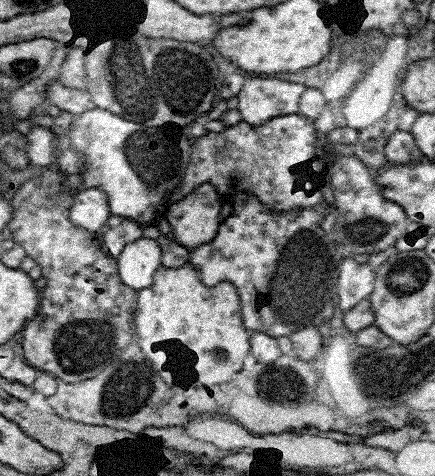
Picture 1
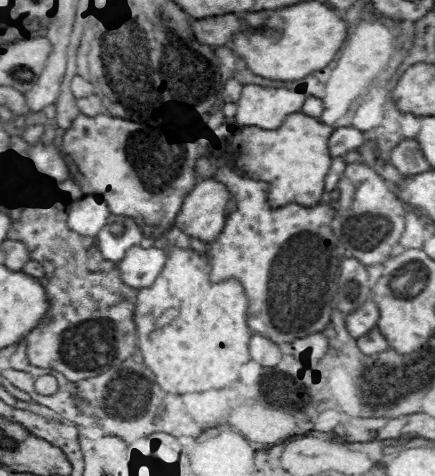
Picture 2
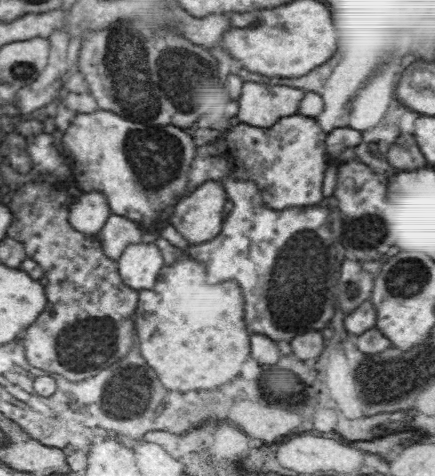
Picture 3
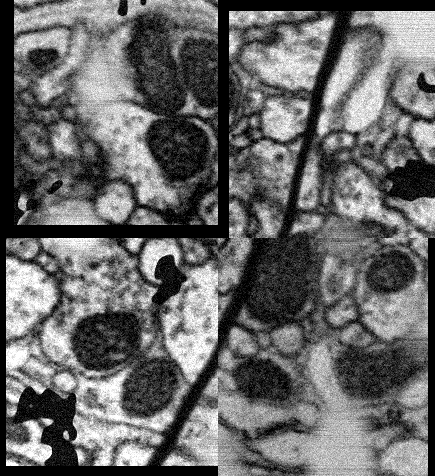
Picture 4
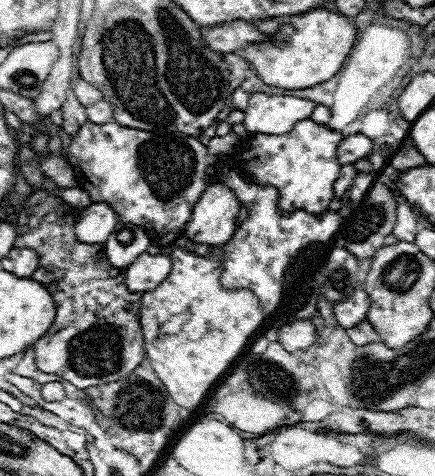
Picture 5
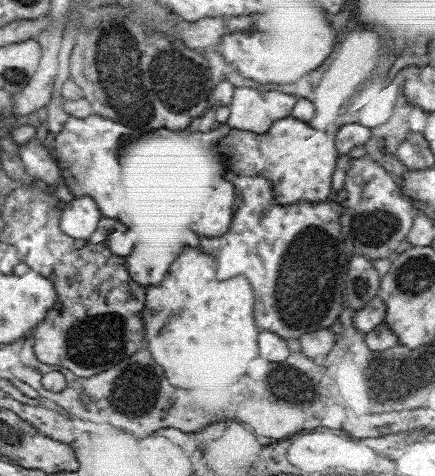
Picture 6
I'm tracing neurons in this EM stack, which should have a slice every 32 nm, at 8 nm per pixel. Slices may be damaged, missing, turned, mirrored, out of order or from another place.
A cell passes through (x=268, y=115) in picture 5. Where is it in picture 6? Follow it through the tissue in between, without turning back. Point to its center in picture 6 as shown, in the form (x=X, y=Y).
(x=253, y=110)

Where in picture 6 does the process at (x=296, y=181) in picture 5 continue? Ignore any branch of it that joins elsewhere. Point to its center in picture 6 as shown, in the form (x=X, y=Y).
(x=298, y=159)

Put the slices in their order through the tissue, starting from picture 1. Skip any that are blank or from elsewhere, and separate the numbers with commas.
1, 4, 3, 6, 2, 5

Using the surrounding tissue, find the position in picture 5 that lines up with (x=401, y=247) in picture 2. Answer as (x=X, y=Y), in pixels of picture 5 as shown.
(x=393, y=239)

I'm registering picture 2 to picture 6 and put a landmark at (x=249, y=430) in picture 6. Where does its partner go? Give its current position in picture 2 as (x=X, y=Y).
(x=241, y=434)

